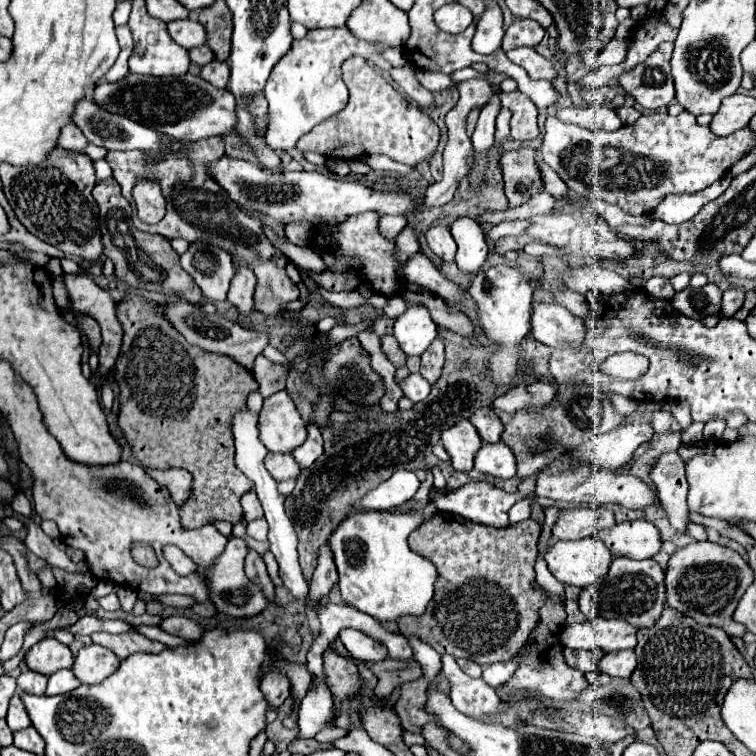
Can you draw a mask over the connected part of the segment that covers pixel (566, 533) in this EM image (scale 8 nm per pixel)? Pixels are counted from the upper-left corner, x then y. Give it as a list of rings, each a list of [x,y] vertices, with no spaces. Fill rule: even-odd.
[[[580,507],[580,509],[562,509],[554,527],[552,541],[558,539],[584,539],[594,535],[600,529],[612,527],[614,513],[606,507]]]

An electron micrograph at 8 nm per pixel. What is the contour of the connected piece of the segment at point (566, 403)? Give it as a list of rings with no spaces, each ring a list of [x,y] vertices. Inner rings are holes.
[[[566,383],[566,385],[558,387],[558,393],[552,399],[552,403],[548,403],[542,409],[528,409],[528,411],[518,411],[518,413],[512,413],[512,415],[498,413],[498,417],[504,423],[502,441],[512,449],[512,453],[516,457],[516,477],[518,479],[524,479],[524,477],[536,473],[538,469],[542,469],[552,459],[552,455],[532,453],[524,445],[526,437],[550,435],[550,437],[556,439],[558,451],[568,451],[572,447],[582,445],[590,437],[612,431],[614,427],[618,427],[622,423],[622,415],[614,411],[614,407],[612,407],[610,399],[606,397],[606,393],[602,393],[602,397],[600,397],[600,395],[596,395],[594,387],[584,385],[584,383]]]

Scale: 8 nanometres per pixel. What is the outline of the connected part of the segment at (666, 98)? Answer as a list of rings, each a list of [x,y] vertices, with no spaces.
[[[664,43],[656,53],[648,57],[648,61],[636,65],[628,73],[620,75],[618,87],[624,89],[628,95],[636,99],[646,109],[660,109],[668,107],[674,97],[674,81],[670,75],[670,57],[672,57],[674,43]]]

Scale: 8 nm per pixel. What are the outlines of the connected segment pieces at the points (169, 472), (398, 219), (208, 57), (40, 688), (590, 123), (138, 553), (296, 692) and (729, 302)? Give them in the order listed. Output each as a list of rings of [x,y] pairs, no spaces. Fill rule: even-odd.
[[[146,467],[146,471],[164,487],[170,489],[172,499],[182,505],[188,499],[190,493],[190,485],[192,485],[192,475],[186,469],[154,469],[154,467]]]
[[[382,215],[378,221],[378,233],[390,241],[394,241],[404,227],[406,227],[406,217],[402,215]]]
[[[200,45],[200,47],[192,47],[190,51],[190,61],[198,67],[204,67],[206,63],[210,63],[214,59],[214,53],[206,47],[206,45]]]
[[[24,671],[24,673],[20,673],[20,677],[16,679],[16,683],[18,683],[18,689],[22,689],[26,693],[42,695],[46,691],[48,677],[46,675],[40,675],[36,671]]]
[[[566,107],[558,111],[558,117],[568,123],[578,123],[584,129],[604,129],[604,131],[614,131],[622,127],[622,121],[618,119],[616,111],[608,107]]]
[[[134,545],[132,547],[132,559],[136,563],[140,563],[142,567],[154,568],[158,566],[154,550],[152,547],[148,547],[148,545]]]
[[[280,661],[280,665],[276,665],[276,667],[288,675],[288,679],[292,681],[292,695],[296,701],[300,701],[306,695],[308,685],[312,681],[308,669],[304,665],[296,665],[296,663],[288,663],[288,661],[286,663]]]
[[[728,289],[722,295],[722,309],[720,309],[720,317],[732,317],[741,307],[744,300],[744,294],[737,294],[736,289]],[[737,295],[742,296],[737,300]],[[740,301],[740,305],[738,305]]]

